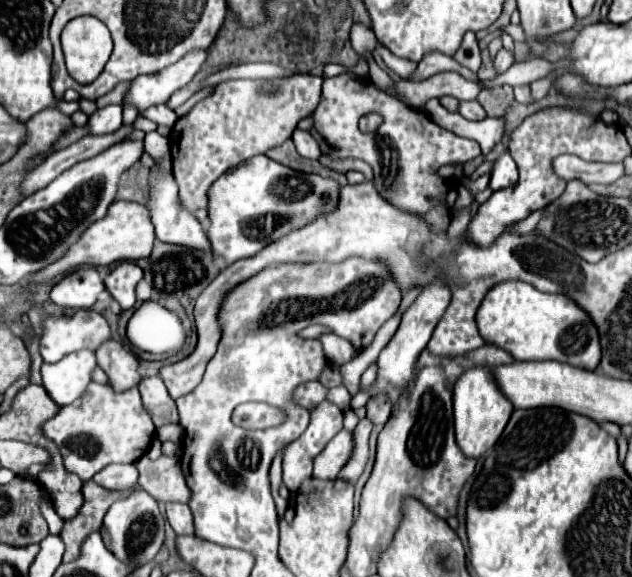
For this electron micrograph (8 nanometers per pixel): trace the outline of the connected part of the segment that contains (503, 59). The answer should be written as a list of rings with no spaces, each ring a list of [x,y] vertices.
[[[500,50],[498,56],[494,58],[494,68],[496,68],[496,72],[502,74],[502,72],[506,72],[510,66],[512,66],[512,54],[510,54],[508,50]]]

